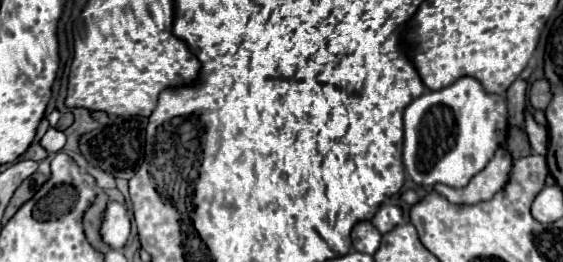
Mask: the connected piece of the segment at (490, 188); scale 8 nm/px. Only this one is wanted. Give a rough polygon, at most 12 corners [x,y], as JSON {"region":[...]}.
{"region":[[507,147],[467,187],[435,185],[453,205],[475,205],[499,193],[513,173]]}

